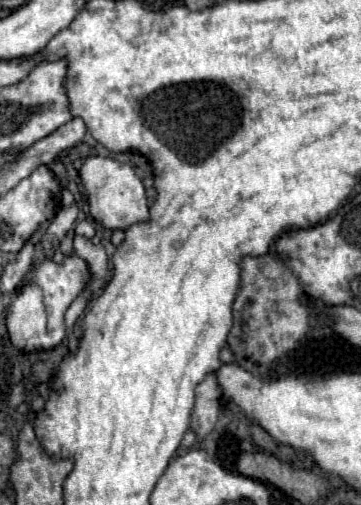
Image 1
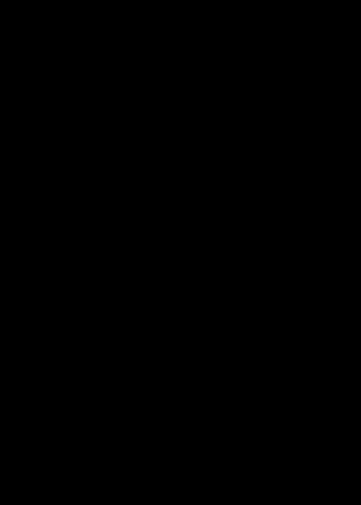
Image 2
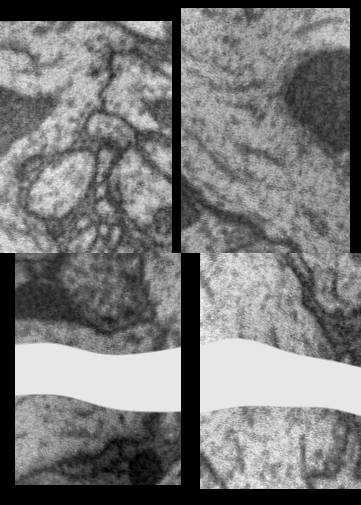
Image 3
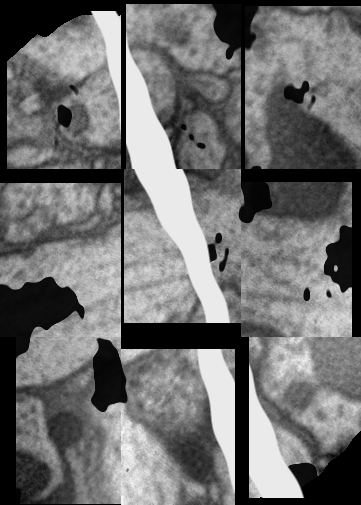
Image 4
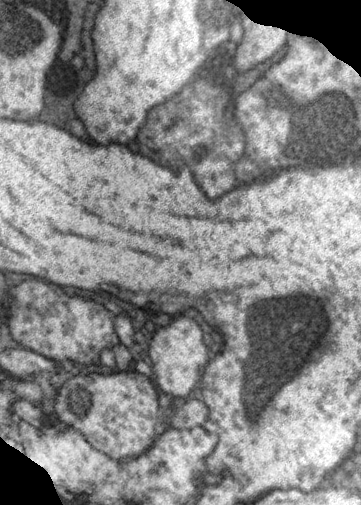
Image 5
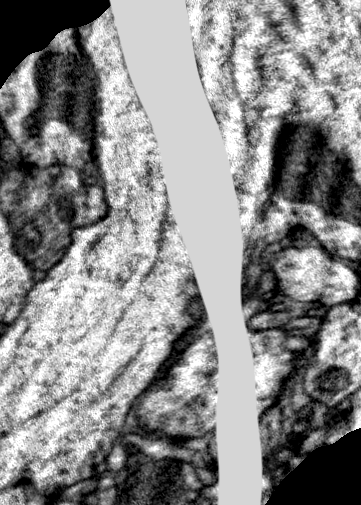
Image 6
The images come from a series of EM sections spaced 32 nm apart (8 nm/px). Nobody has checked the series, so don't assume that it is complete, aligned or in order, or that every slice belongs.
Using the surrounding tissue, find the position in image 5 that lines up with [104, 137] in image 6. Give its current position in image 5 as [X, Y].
[286, 182]

